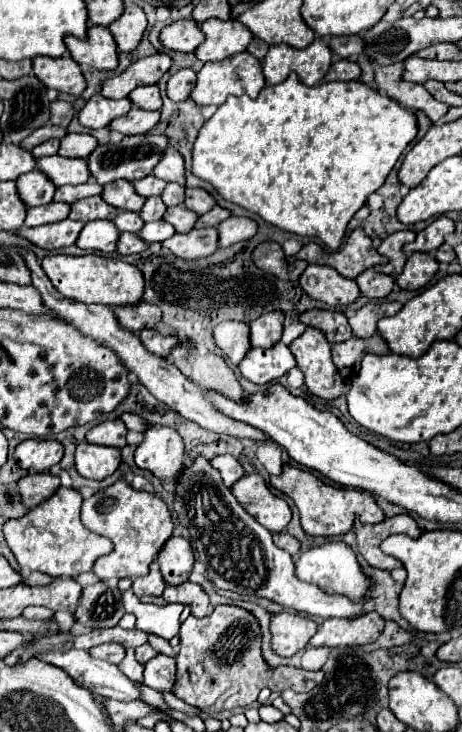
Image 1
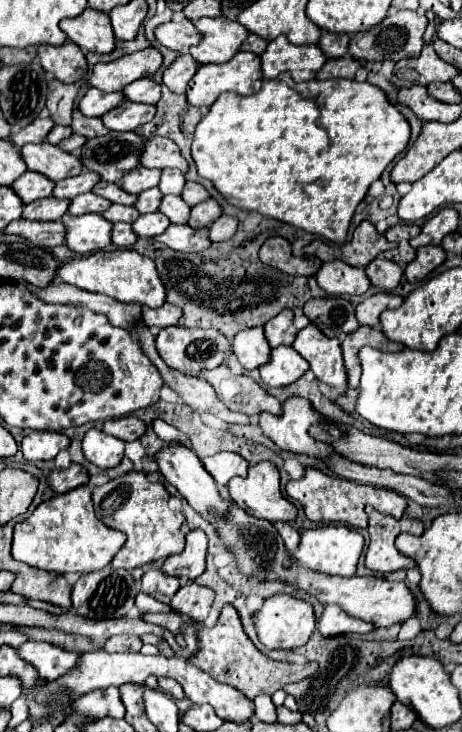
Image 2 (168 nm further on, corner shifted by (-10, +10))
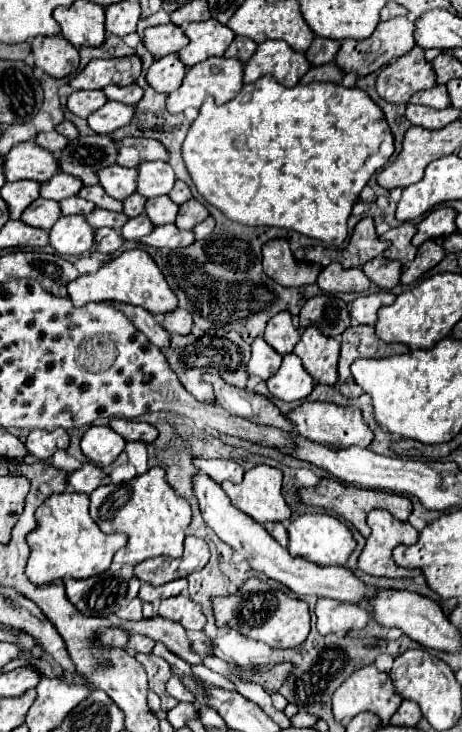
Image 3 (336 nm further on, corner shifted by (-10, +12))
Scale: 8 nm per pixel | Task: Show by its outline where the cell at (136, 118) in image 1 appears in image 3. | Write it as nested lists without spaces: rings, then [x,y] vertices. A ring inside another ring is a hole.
[[[107,102],[103,108],[99,108],[97,112],[93,112],[87,122],[91,126],[91,130],[95,130],[97,134],[111,134],[123,126],[127,126],[135,116],[135,108],[127,106],[127,104],[119,104],[119,102]]]

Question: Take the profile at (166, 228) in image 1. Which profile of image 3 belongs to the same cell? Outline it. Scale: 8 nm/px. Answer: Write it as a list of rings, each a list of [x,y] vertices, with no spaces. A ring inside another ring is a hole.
[[[147,214],[143,216],[135,216],[135,218],[129,218],[129,222],[121,228],[121,236],[125,240],[139,240],[147,234],[151,234],[155,228],[155,224],[149,220]]]

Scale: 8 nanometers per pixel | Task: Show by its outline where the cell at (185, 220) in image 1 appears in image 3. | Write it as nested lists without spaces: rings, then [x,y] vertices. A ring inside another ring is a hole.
[[[169,196],[149,198],[145,204],[145,214],[151,218],[151,222],[155,226],[169,224],[169,222],[175,222],[175,218],[179,214],[179,206]]]

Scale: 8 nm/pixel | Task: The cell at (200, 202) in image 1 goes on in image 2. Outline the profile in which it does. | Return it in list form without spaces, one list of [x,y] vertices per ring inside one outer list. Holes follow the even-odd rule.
[[[185,182],[185,188],[183,188],[183,192],[181,192],[181,198],[183,198],[189,206],[195,206],[195,204],[207,200],[207,198],[209,198],[209,192],[207,192],[201,184],[197,184],[197,182]]]

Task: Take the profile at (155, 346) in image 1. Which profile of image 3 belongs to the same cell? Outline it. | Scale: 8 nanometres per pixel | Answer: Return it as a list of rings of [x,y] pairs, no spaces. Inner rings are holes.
[[[211,330],[203,332],[201,336],[187,334],[187,336],[171,336],[171,342],[167,348],[161,348],[165,354],[171,370],[177,374],[181,384],[201,402],[215,402],[213,388],[203,380],[203,372],[211,372],[221,376],[225,382],[231,382],[239,388],[245,388],[247,382],[247,360],[249,360],[249,344],[243,342],[243,338],[237,332],[227,330]]]

